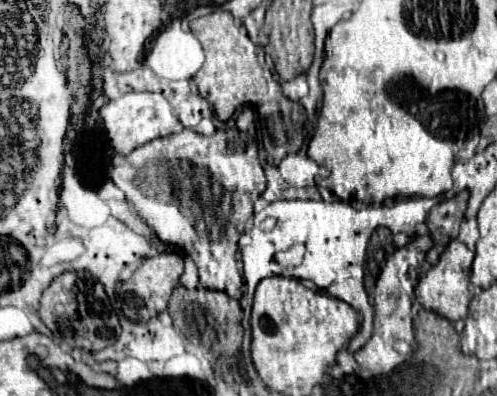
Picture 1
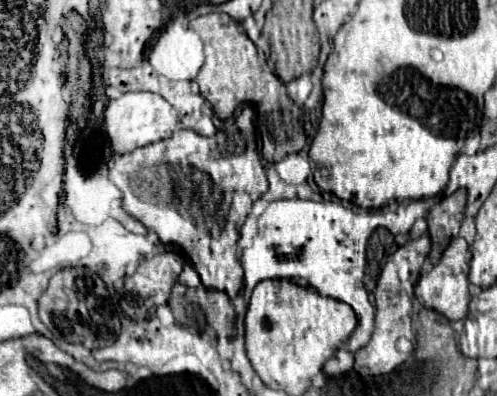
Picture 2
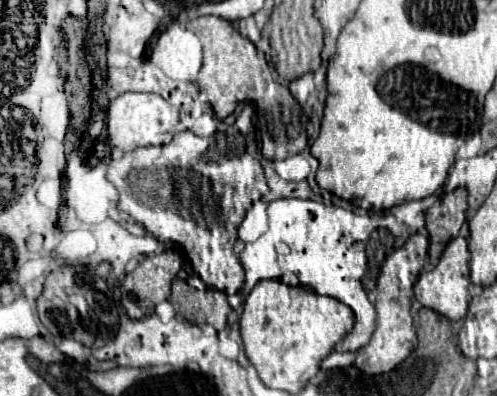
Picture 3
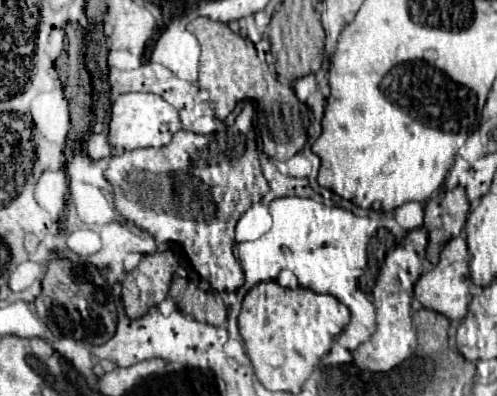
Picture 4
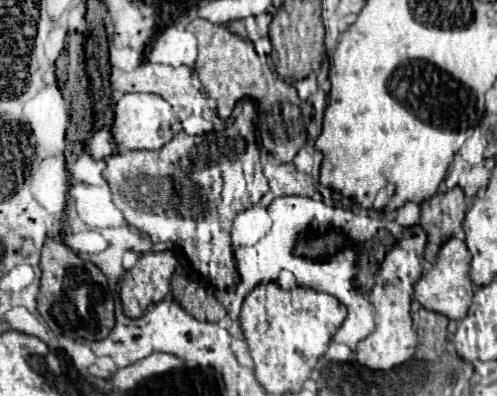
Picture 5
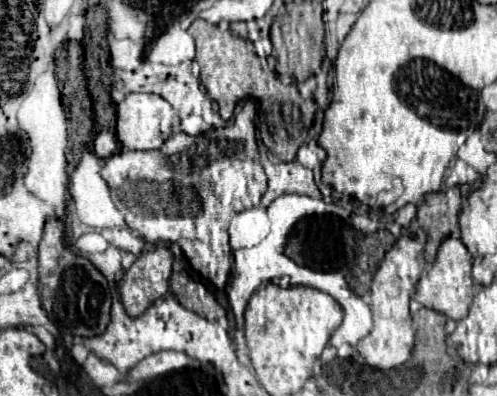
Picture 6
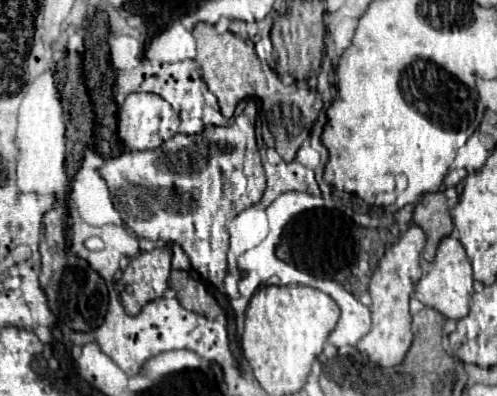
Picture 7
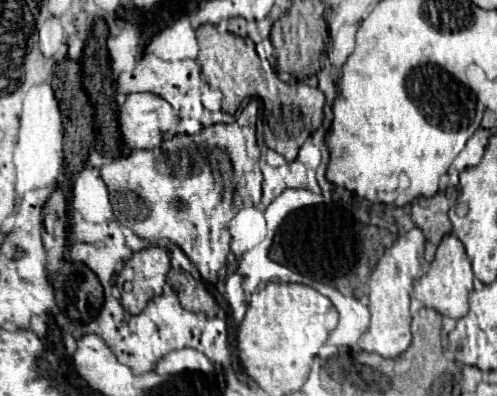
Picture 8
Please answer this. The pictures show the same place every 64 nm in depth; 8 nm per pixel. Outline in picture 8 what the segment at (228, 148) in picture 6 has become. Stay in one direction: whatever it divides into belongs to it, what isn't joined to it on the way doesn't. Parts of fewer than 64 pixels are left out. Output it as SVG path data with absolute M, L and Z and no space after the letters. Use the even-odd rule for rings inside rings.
M242 114L242 116L238 116L238 120L236 122L232 122L232 124L214 124L214 126L208 126L208 128L202 128L198 134L194 134L194 136L188 136L188 134L178 134L178 136L174 136L174 138L170 138L170 140L164 140L162 142L162 146L158 146L158 148L152 148L152 150L138 150L138 152L132 152L130 156L126 156L126 158L118 158L118 160L112 160L110 164L104 164L102 168L100 168L100 176L102 176L102 180L104 180L104 184L108 186L108 192L110 192L110 202L112 202L112 210L114 210L114 218L122 224L122 226L126 226L126 228L130 228L136 236L140 236L140 238L144 238L144 240L148 240L148 242L152 242L152 244L156 244L158 240L170 240L170 242L174 242L178 248L182 248L182 252L190 258L190 262L200 270L200 276L206 280L206 282L212 282L212 284L216 284L218 280L220 280L220 272L226 268L226 258L228 258L228 252L230 252L230 232L228 232L228 222L236 216L236 212L240 210L240 208L244 208L246 204L250 204L250 196L246 196L246 190L244 190L244 186L246 186L246 178L244 178L244 174L248 172L248 170L254 170L256 168L256 164L258 164L258 148L256 148L256 138L254 138L254 130L256 130L256 118L250 114Z

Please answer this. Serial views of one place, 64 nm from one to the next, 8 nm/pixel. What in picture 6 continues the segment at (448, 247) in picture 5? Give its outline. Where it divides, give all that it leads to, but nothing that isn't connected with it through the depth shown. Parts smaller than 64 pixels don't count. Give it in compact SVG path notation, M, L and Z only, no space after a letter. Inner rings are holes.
M446 238L436 254L432 268L416 284L416 300L426 308L434 308L452 320L462 320L472 304L472 260L466 246L458 238Z

